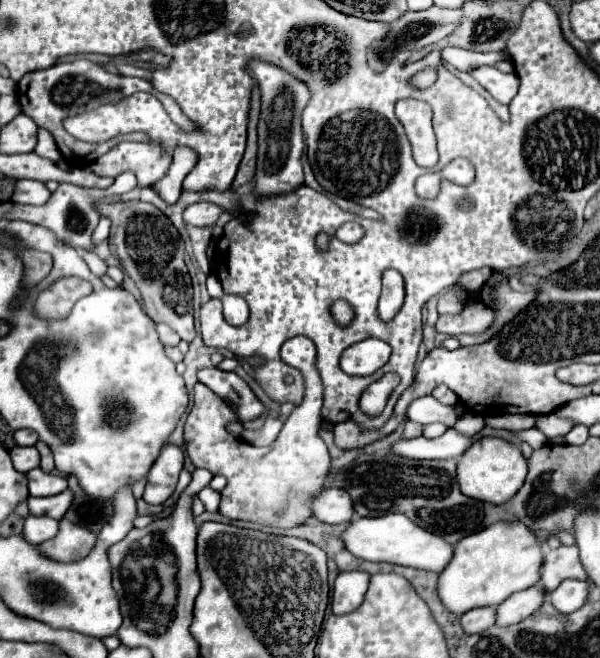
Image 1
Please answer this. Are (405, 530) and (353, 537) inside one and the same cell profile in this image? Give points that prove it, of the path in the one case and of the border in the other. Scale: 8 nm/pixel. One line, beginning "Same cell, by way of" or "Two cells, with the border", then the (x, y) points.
Same cell, by way of (379, 534)

